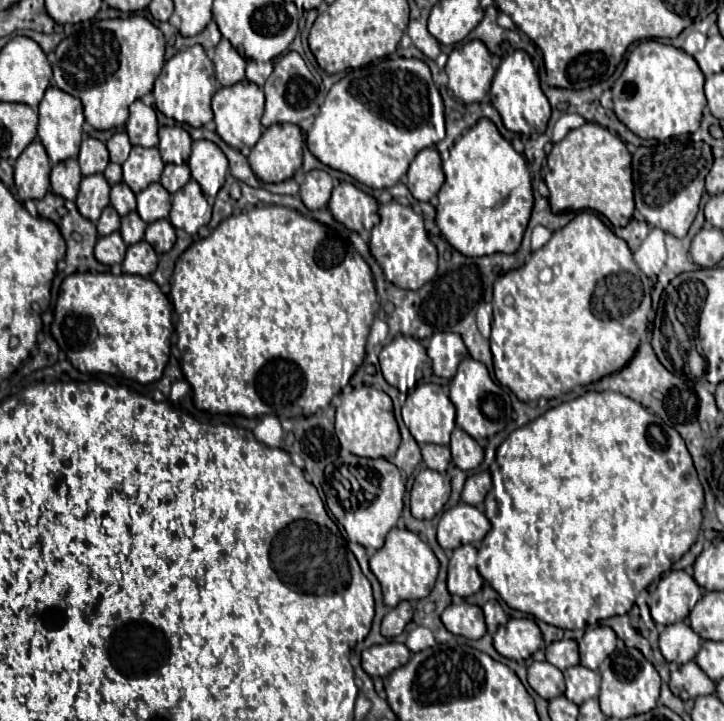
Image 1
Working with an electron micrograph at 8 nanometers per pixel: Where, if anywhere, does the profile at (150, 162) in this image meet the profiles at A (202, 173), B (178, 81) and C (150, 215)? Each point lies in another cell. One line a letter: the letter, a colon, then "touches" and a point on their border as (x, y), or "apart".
A: apart
B: apart
C: touches (147, 186)

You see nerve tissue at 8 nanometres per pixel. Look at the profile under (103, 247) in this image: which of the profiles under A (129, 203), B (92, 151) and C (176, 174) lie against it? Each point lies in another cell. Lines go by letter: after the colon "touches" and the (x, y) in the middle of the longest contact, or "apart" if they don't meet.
A: apart
B: apart
C: apart

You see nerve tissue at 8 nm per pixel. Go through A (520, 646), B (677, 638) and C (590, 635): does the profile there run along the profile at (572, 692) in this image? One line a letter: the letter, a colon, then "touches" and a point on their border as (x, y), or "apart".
A: apart
B: apart
C: touches (587, 667)

